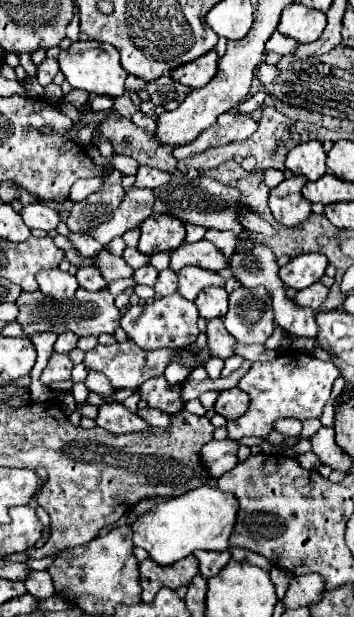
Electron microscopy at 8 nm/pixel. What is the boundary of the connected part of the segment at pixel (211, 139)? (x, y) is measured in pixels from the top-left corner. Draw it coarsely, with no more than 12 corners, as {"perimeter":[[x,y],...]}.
{"perimeter":[[226,112],[192,144],[176,146],[182,160],[212,146],[244,140],[258,124]]}

